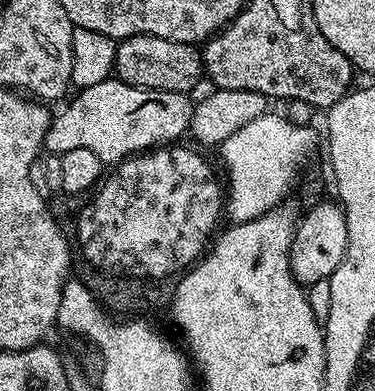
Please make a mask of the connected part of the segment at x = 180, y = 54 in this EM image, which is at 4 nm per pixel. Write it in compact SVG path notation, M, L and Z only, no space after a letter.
M140 33L138 37L124 38L116 46L115 77L131 87L189 95L196 87L197 80L203 77L201 55L197 45L148 37L146 33Z

